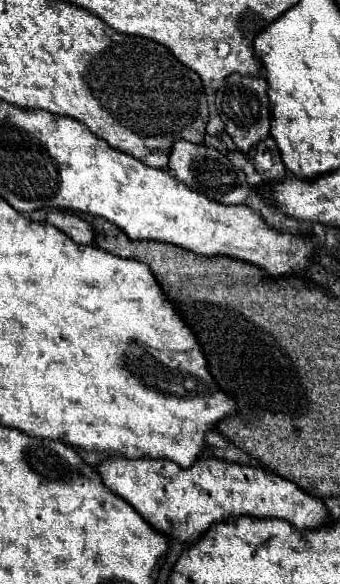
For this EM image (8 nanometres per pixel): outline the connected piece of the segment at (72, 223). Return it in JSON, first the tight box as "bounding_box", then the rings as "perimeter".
{"bounding_box":[60,214,94,244],"perimeter":[[[64,214],[64,226],[60,230],[66,232],[78,244],[92,244],[92,240],[94,240],[92,224],[88,224],[86,220],[82,220],[76,214]]]}

